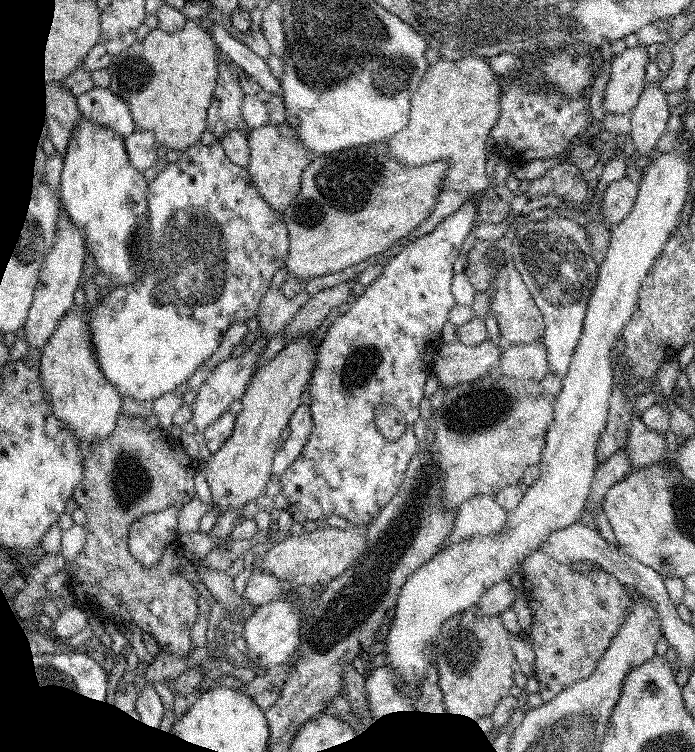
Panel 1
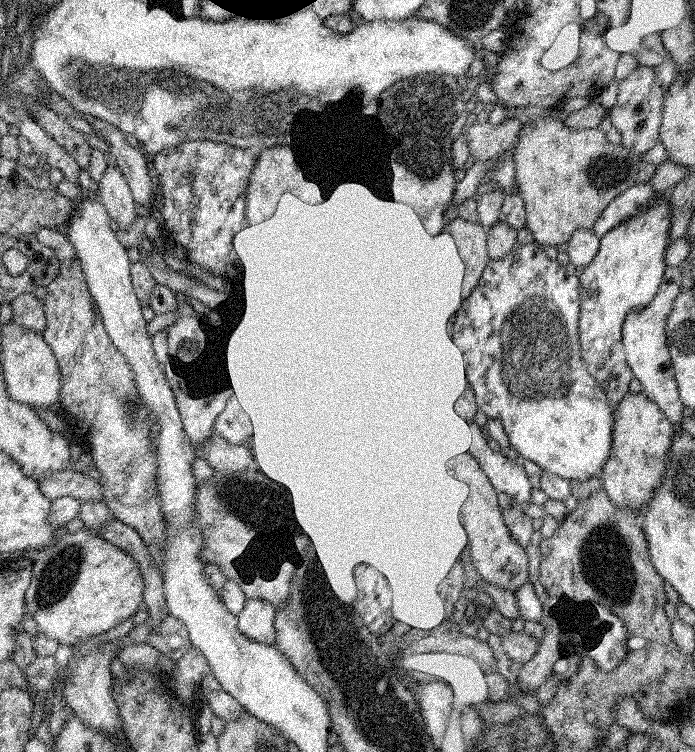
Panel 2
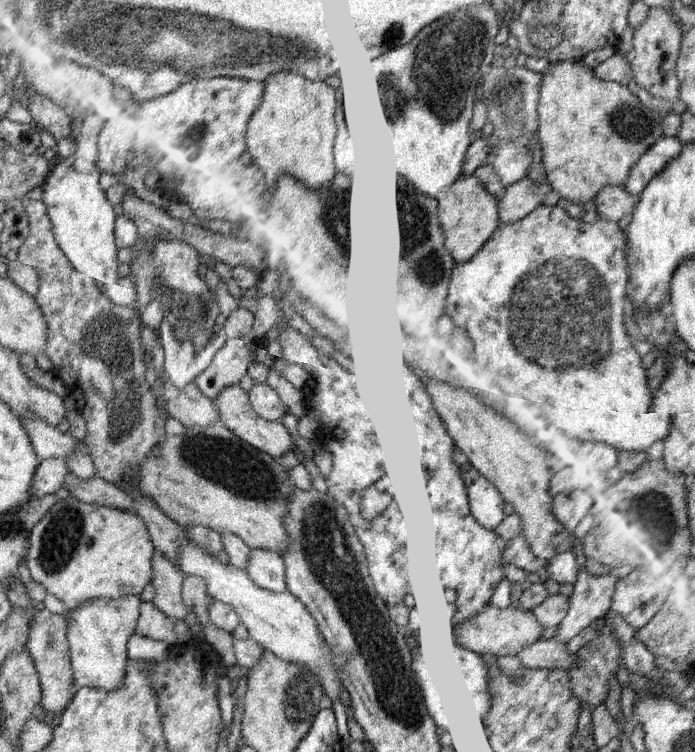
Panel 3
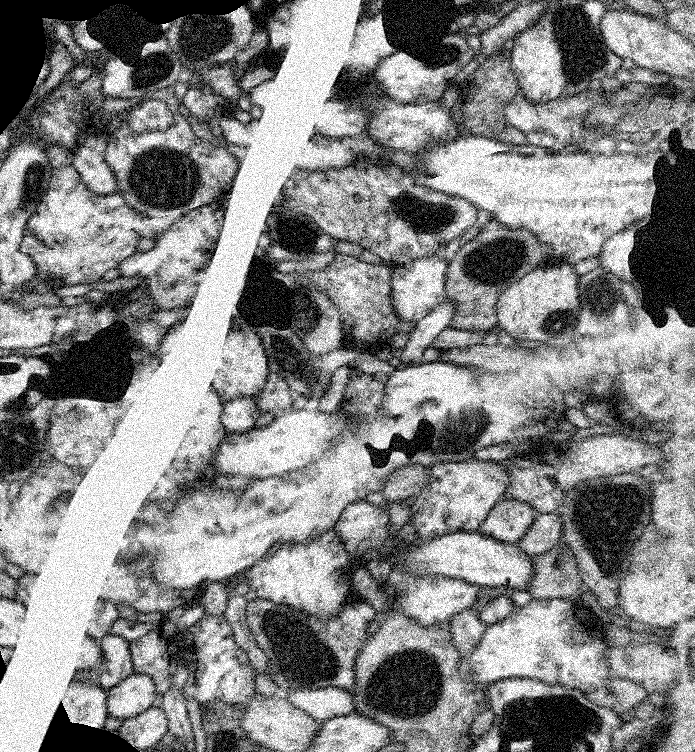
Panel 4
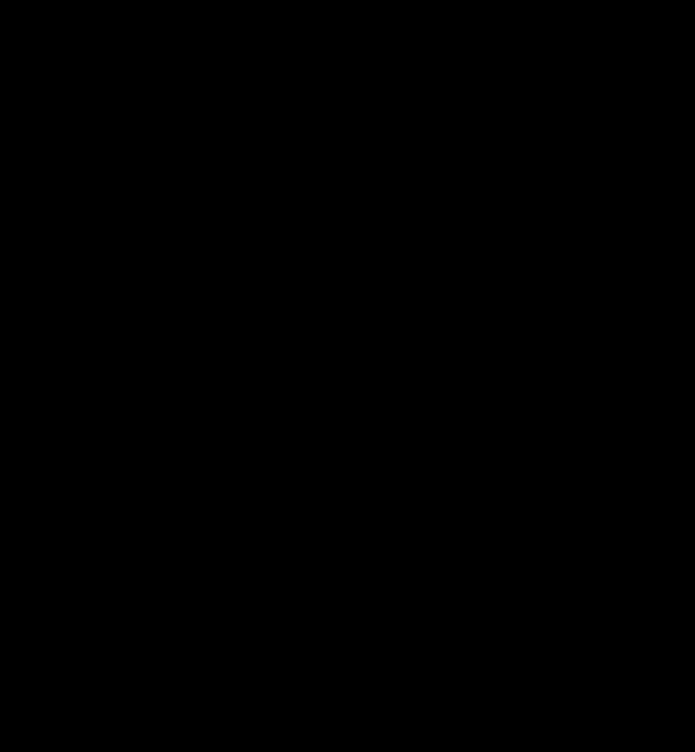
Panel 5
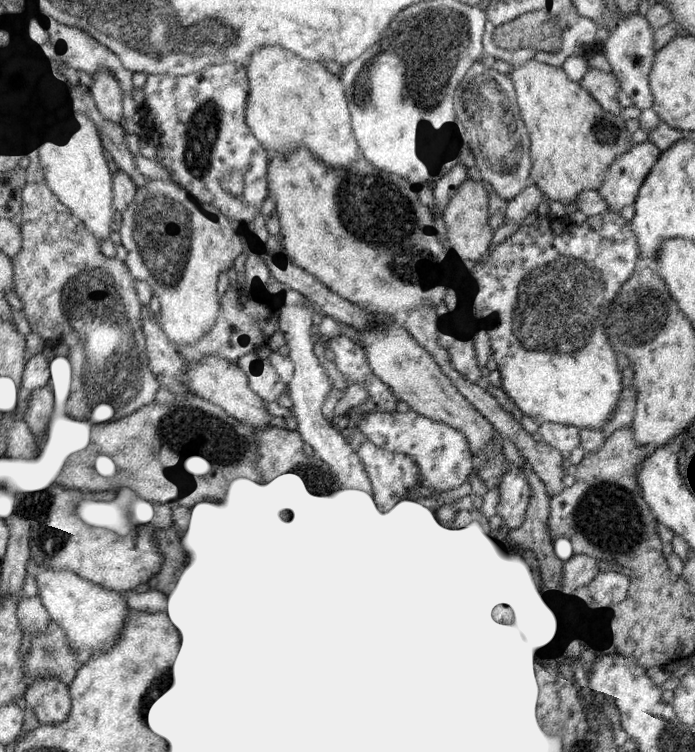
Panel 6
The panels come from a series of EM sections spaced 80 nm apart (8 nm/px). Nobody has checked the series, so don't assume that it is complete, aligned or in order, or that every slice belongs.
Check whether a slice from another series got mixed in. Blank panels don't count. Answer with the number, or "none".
4

